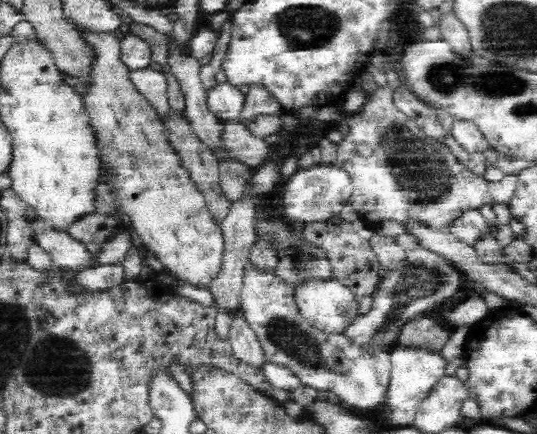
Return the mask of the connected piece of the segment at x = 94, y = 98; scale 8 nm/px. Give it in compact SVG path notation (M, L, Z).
M83 31L85 40L97 47L97 62L93 76L89 80L89 96L83 98L85 112L96 135L96 145L102 165L115 169L115 193L121 199L122 213L131 219L133 230L141 238L162 268L167 270L175 281L199 289L209 289L221 274L224 266L226 243L220 222L209 209L204 194L196 187L195 181L181 166L175 151L169 146L162 122L156 109L132 84L128 68L120 59L120 41L112 34L89 34Z

